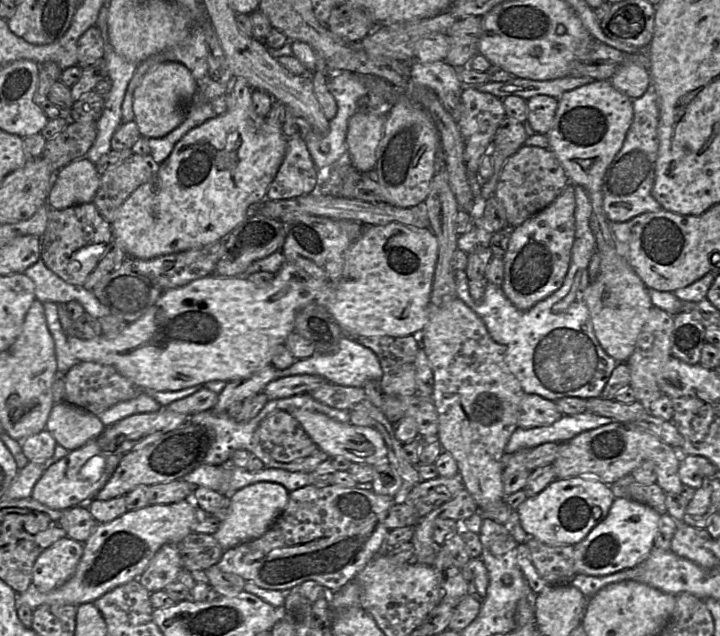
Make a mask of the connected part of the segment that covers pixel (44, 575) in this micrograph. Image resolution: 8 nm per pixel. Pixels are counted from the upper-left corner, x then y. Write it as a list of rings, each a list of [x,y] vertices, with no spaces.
[[[68,536],[59,539],[36,559],[32,585],[41,592],[49,592],[64,584],[74,574],[83,549],[83,543]]]

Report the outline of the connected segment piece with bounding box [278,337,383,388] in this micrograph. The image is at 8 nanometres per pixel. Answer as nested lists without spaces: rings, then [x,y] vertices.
[[[343,337],[339,341],[337,353],[332,355],[318,354],[305,359],[296,359],[291,367],[278,373],[278,379],[303,374],[320,376],[334,385],[363,388],[368,381],[381,380],[383,371],[372,350],[353,339]]]

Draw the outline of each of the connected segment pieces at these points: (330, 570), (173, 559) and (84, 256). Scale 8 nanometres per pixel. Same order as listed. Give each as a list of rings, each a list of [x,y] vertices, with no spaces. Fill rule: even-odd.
[[[332,484],[324,487],[308,485],[298,488],[292,492],[289,492],[289,498],[285,509],[262,536],[242,542],[237,546],[224,551],[216,565],[223,572],[238,574],[245,581],[253,582],[257,586],[267,590],[289,591],[290,589],[298,587],[306,581],[315,581],[325,587],[327,591],[336,591],[349,581],[353,580],[356,575],[367,565],[367,563],[376,554],[383,550],[385,546],[385,538],[389,531],[385,525],[385,519],[389,509],[396,502],[396,499],[398,498],[376,494],[373,490],[369,491],[358,489],[356,487],[347,488]]]
[[[166,543],[154,555],[138,581],[153,593],[176,582],[182,569],[179,544]]]
[[[93,202],[63,210],[50,210],[45,232],[40,237],[40,259],[65,282],[83,286],[111,243],[111,224],[104,219]]]

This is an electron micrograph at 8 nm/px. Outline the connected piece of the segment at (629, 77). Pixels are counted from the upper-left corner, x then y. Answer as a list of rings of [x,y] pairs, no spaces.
[[[626,60],[611,77],[610,82],[617,90],[633,100],[644,95],[651,85],[651,77],[644,65]]]

